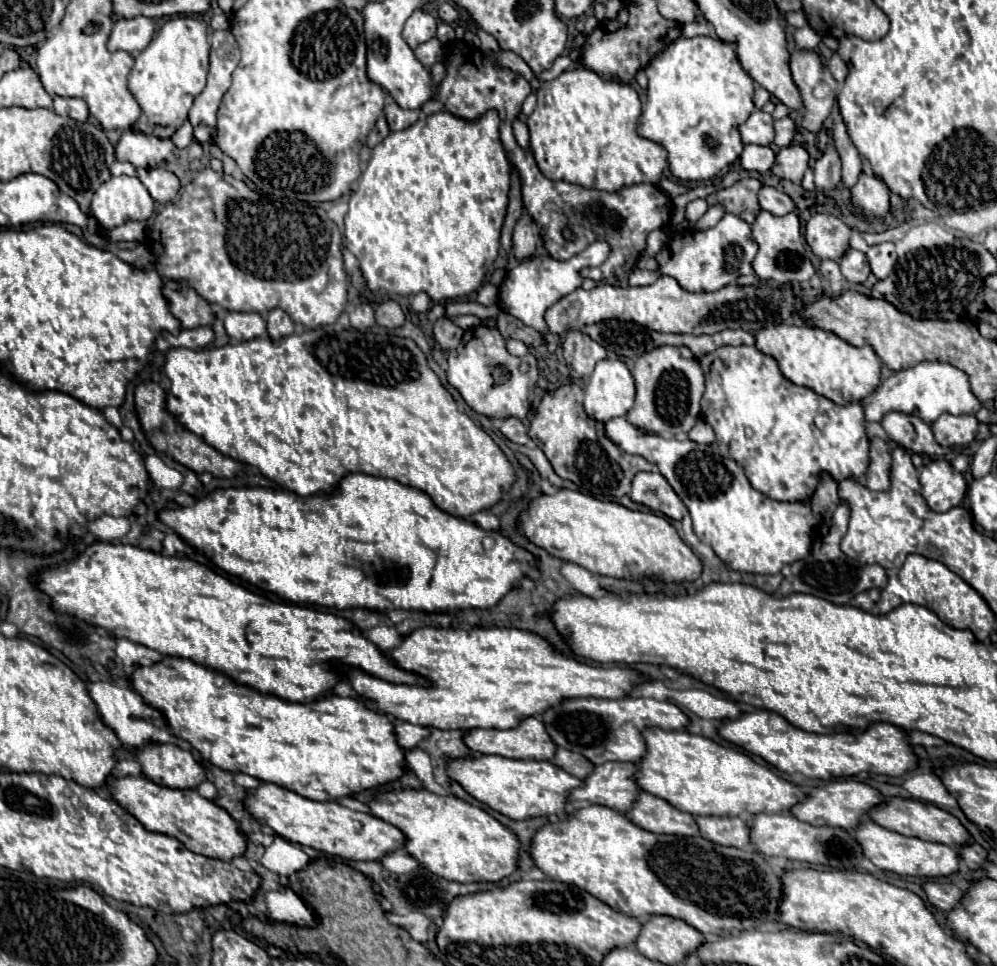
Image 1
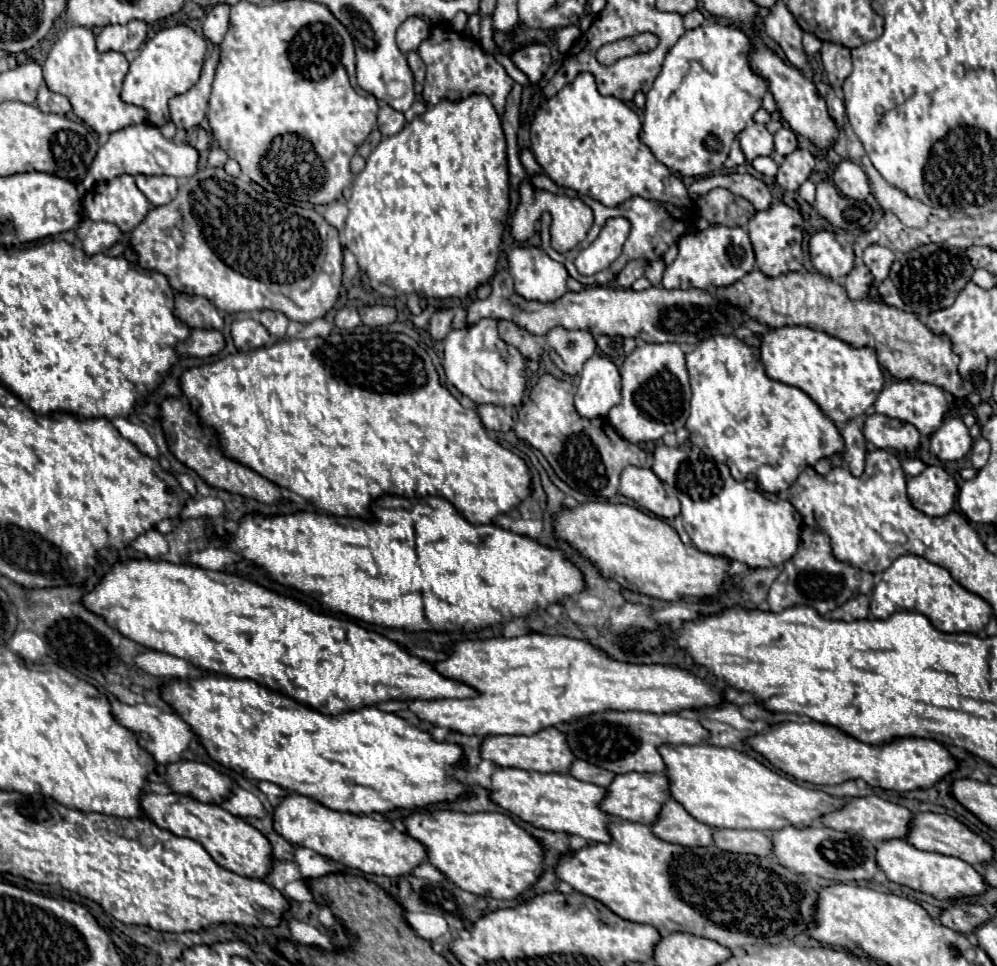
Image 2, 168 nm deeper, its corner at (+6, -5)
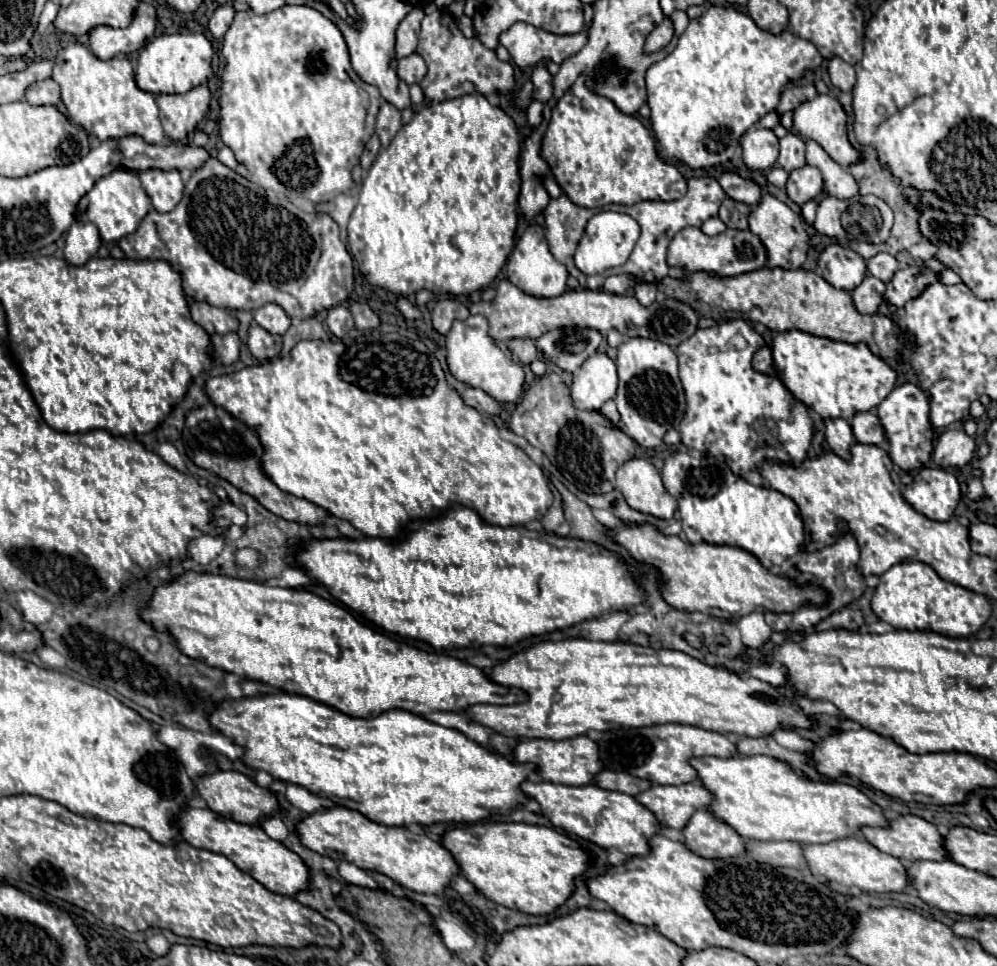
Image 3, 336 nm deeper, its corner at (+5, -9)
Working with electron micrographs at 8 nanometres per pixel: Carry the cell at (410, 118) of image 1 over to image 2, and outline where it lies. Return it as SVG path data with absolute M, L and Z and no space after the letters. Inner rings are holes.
M382 105L378 111L378 129L382 135L396 135L406 125L406 119L400 111L392 109L390 105Z

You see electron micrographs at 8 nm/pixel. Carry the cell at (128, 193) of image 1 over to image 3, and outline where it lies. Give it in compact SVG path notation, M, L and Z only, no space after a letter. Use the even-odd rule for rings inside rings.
M115 169L113 173L101 177L93 189L81 198L85 200L87 206L82 208L82 201L78 204L78 210L83 212L91 223L97 225L101 241L109 243L109 241L117 241L129 233L133 233L141 219L147 215L147 211L151 209L151 201L147 197L147 193L141 189L141 181L135 175L135 171L129 169Z

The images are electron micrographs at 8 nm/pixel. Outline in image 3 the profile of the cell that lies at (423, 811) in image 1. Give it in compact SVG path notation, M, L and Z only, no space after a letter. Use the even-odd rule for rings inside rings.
M471 823L447 831L443 843L481 895L497 905L527 913L551 915L575 889L575 877L589 869L589 853L555 829L525 823Z

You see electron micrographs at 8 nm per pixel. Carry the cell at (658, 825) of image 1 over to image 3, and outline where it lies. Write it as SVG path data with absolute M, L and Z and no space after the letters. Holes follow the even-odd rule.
M697 811L683 829L685 843L691 851L707 859L729 859L745 855L747 841L711 811Z

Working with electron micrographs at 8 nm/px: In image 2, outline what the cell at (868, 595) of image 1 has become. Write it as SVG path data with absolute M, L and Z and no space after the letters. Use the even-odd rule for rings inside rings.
M856 595L850 601L846 601L842 607L832 611L834 619L842 621L854 621L854 619L866 619L870 611L870 599L866 595Z

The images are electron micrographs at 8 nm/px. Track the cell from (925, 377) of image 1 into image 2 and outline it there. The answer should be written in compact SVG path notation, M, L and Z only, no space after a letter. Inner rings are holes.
M894 381L880 391L874 403L874 411L886 417L896 417L904 423L912 423L922 435L928 437L948 419L950 401L948 401L948 393L944 393L944 389L940 389L938 385L918 383L918 381Z

